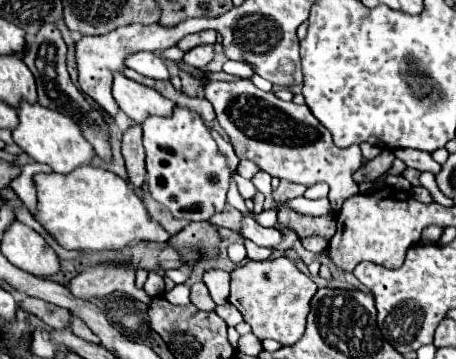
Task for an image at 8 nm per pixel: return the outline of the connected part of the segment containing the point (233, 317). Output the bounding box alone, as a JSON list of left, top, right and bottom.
[216,304,242,326]

